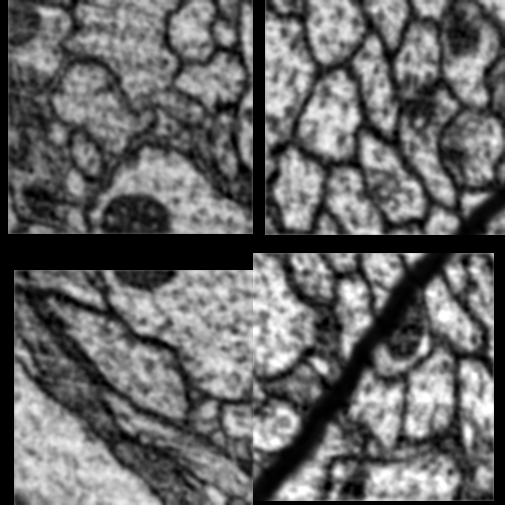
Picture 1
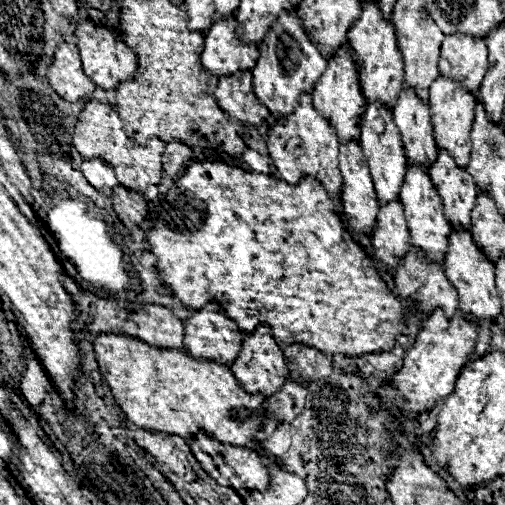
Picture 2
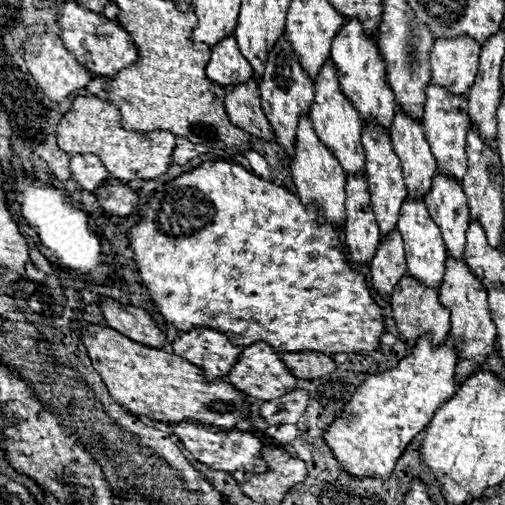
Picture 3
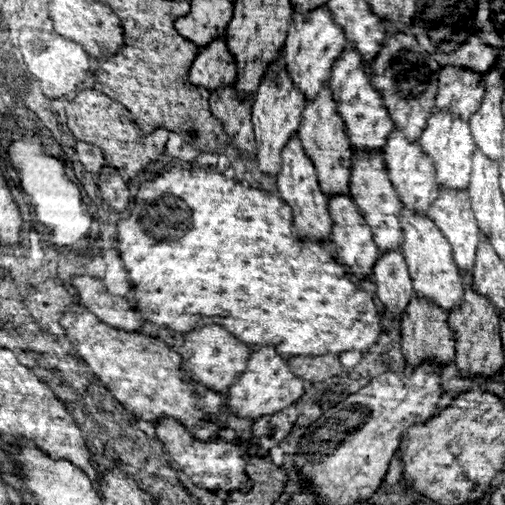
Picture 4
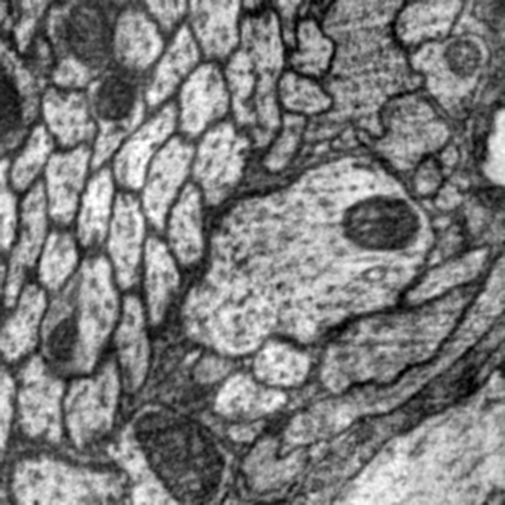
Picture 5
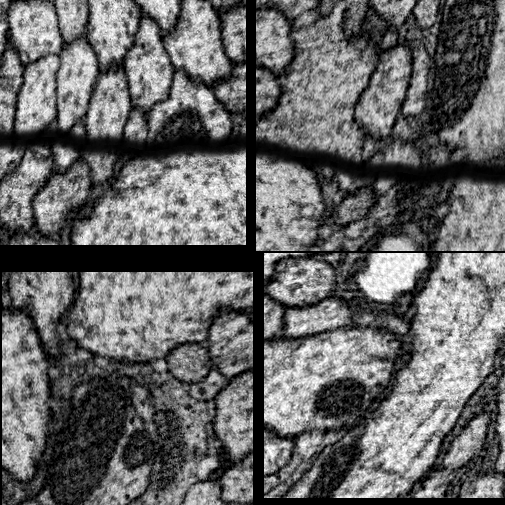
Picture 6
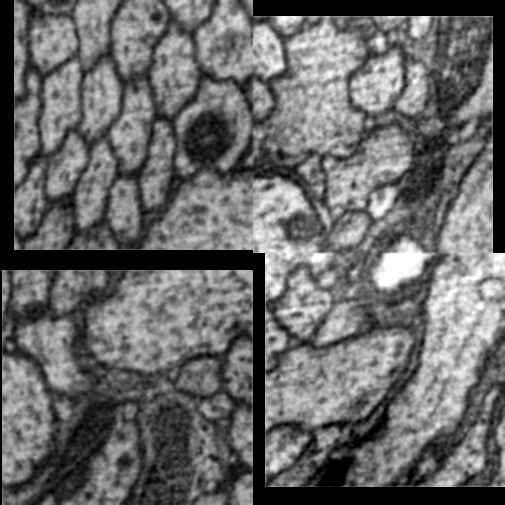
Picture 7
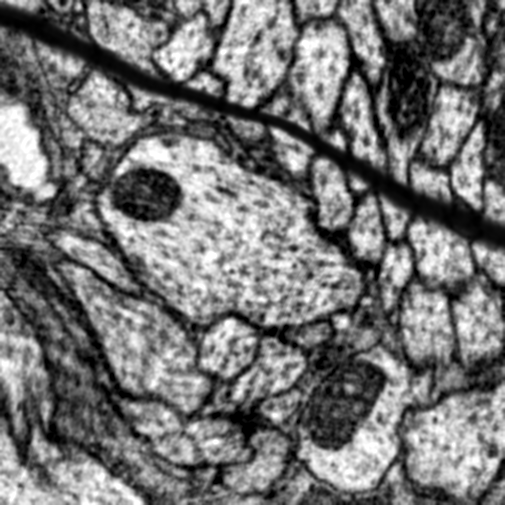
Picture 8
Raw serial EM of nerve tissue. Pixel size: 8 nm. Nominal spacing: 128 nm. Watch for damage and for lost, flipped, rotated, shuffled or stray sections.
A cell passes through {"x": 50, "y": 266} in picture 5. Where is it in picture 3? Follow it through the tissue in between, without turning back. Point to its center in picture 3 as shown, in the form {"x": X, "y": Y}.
{"x": 446, "y": 203}

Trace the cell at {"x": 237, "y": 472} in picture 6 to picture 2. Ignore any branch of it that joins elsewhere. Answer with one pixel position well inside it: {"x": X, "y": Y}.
{"x": 240, "y": 468}

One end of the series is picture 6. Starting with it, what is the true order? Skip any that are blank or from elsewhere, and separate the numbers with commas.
6, 7, 2, 3, 4, 8, 5, 1

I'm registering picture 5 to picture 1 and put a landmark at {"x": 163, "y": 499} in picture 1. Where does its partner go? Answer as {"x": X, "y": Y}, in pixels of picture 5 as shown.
{"x": 376, "y": 456}

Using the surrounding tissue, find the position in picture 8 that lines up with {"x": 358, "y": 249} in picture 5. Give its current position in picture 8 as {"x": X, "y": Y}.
{"x": 151, "y": 225}

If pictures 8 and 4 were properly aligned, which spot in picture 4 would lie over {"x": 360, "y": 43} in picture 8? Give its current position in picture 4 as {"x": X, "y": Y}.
{"x": 348, "y": 51}

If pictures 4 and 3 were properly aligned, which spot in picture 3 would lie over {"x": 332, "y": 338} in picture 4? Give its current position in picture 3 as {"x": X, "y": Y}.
{"x": 320, "y": 340}

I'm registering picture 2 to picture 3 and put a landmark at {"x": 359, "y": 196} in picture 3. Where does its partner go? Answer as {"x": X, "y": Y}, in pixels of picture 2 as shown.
{"x": 353, "y": 185}

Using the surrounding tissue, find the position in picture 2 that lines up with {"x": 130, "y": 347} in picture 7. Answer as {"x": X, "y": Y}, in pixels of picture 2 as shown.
{"x": 375, "y": 330}

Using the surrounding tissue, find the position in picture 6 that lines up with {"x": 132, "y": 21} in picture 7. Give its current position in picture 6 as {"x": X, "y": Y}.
{"x": 110, "y": 34}

